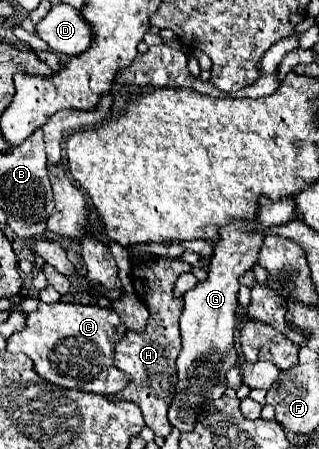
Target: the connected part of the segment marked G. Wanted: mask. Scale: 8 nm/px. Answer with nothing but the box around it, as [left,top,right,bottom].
[169,198,295,432]

